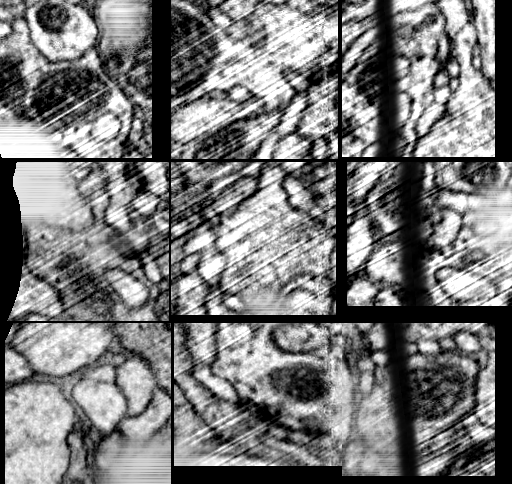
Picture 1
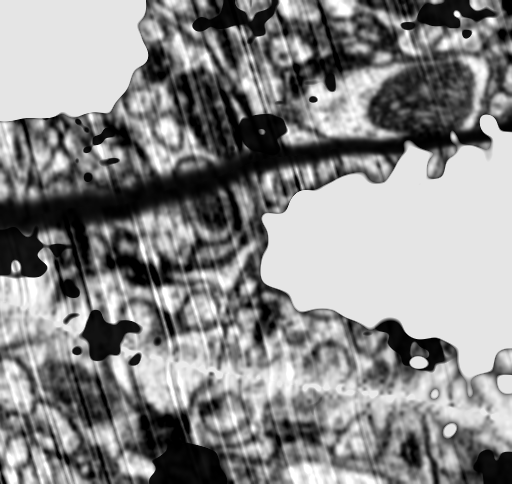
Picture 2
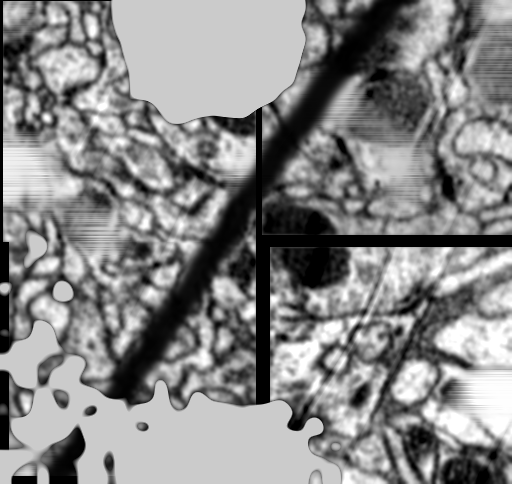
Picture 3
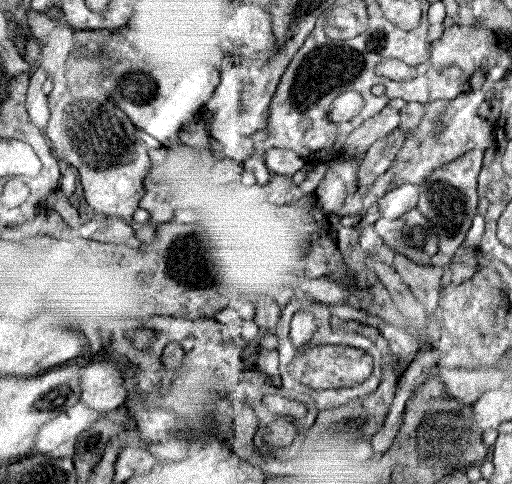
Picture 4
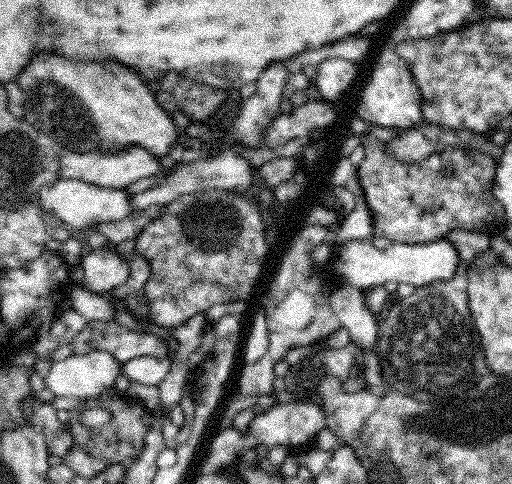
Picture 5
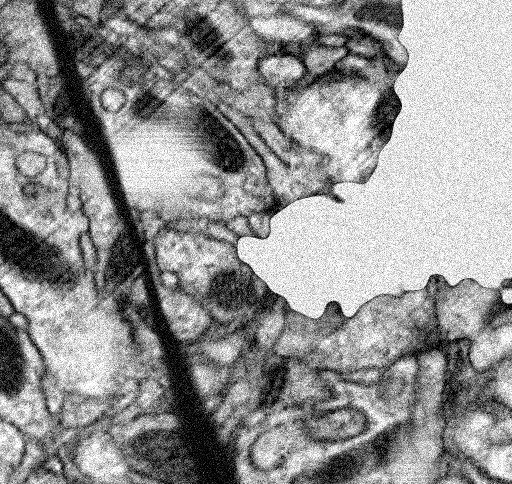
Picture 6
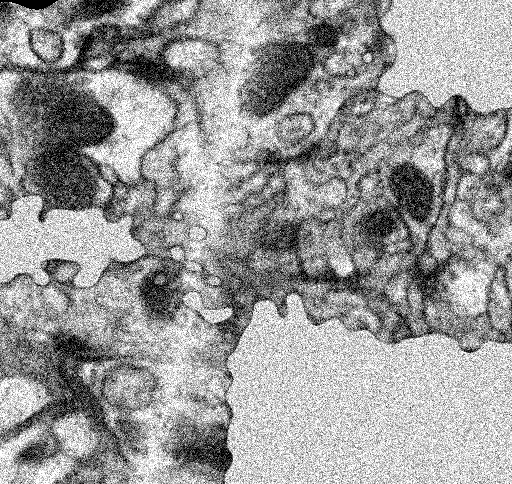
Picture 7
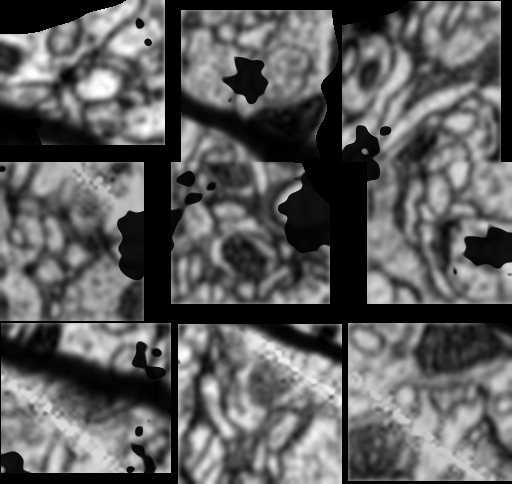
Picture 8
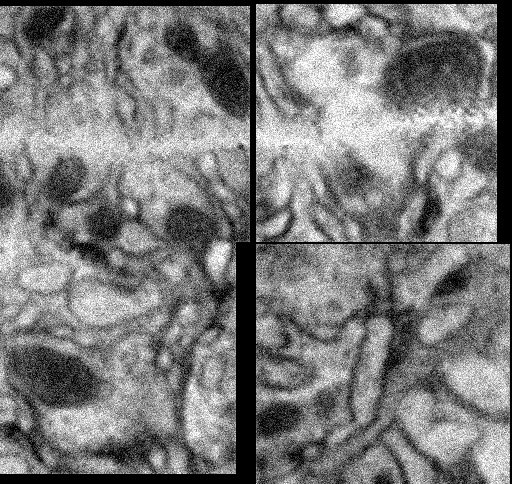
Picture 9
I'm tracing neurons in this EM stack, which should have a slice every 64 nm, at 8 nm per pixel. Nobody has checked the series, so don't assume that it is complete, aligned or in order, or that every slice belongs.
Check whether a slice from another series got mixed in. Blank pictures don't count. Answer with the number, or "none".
5

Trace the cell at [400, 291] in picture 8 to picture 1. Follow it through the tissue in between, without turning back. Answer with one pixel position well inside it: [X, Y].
[138, 429]

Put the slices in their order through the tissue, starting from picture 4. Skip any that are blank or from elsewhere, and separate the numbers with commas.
4, 3, 7, 2, 6, 9, 1, 8

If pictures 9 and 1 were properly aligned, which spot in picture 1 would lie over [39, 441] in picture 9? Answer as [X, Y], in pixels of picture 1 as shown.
[444, 457]

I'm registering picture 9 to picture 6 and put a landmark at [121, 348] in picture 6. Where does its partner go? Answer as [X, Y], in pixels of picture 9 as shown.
[23, 257]

